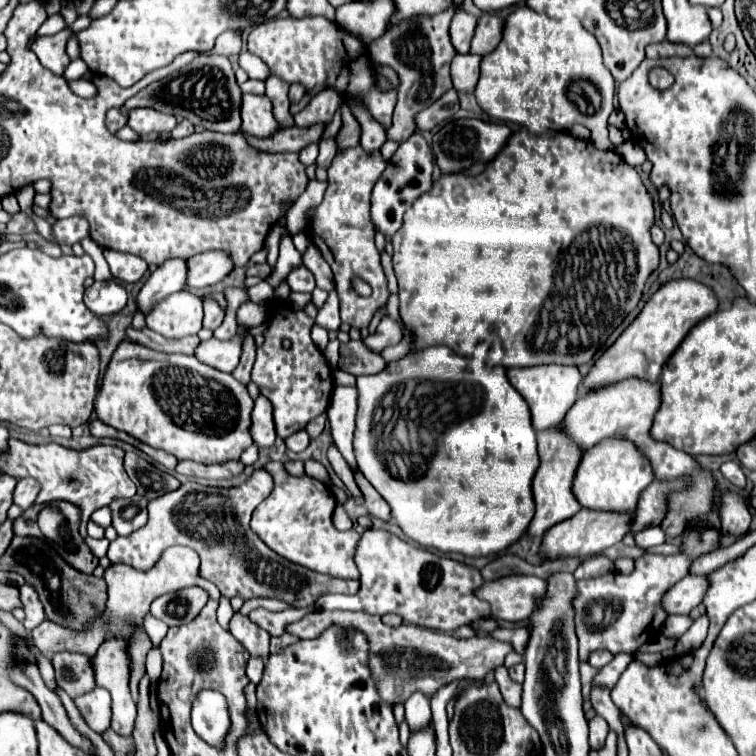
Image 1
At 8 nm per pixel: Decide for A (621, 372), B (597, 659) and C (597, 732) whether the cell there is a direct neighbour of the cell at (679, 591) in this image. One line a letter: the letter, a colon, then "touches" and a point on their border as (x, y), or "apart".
A: apart
B: apart
C: apart

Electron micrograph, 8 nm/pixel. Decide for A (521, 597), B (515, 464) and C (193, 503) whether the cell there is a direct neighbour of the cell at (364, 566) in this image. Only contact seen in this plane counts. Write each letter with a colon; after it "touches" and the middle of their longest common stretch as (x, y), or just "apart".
A: touches (483, 599)
B: touches (426, 547)
C: touches (338, 595)

